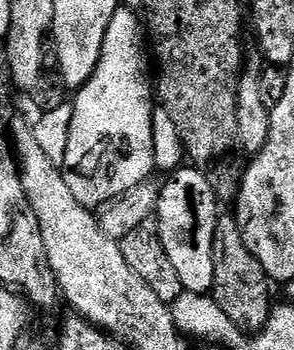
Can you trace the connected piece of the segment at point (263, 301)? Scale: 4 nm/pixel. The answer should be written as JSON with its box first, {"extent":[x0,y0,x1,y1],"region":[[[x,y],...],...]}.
{"extent":[211,215,275,334],"region":[[[218,215],[215,222],[215,242],[211,242],[211,262],[215,262],[212,298],[219,302],[227,318],[231,318],[241,332],[252,334],[261,331],[269,321],[270,311],[275,304],[275,300],[269,297],[271,281],[263,266],[259,266],[255,254],[247,250],[243,234],[239,234],[236,215]]]}

